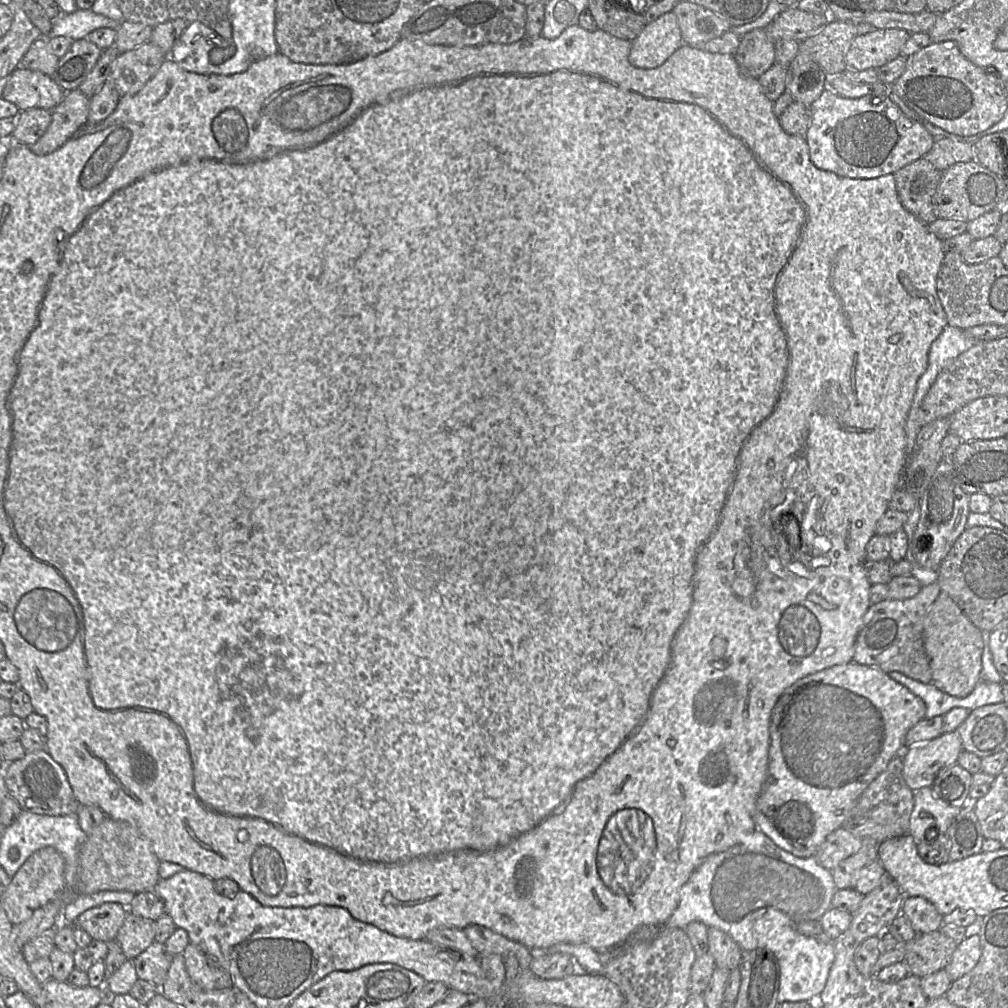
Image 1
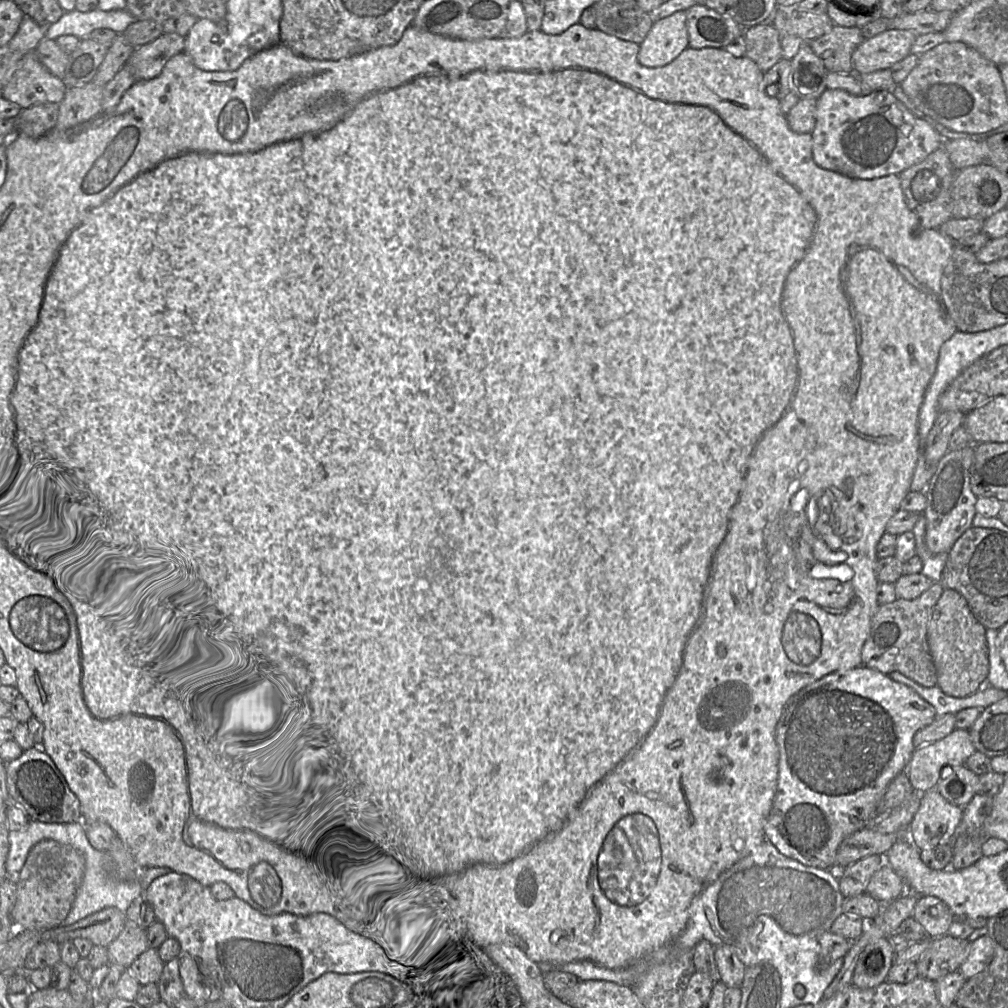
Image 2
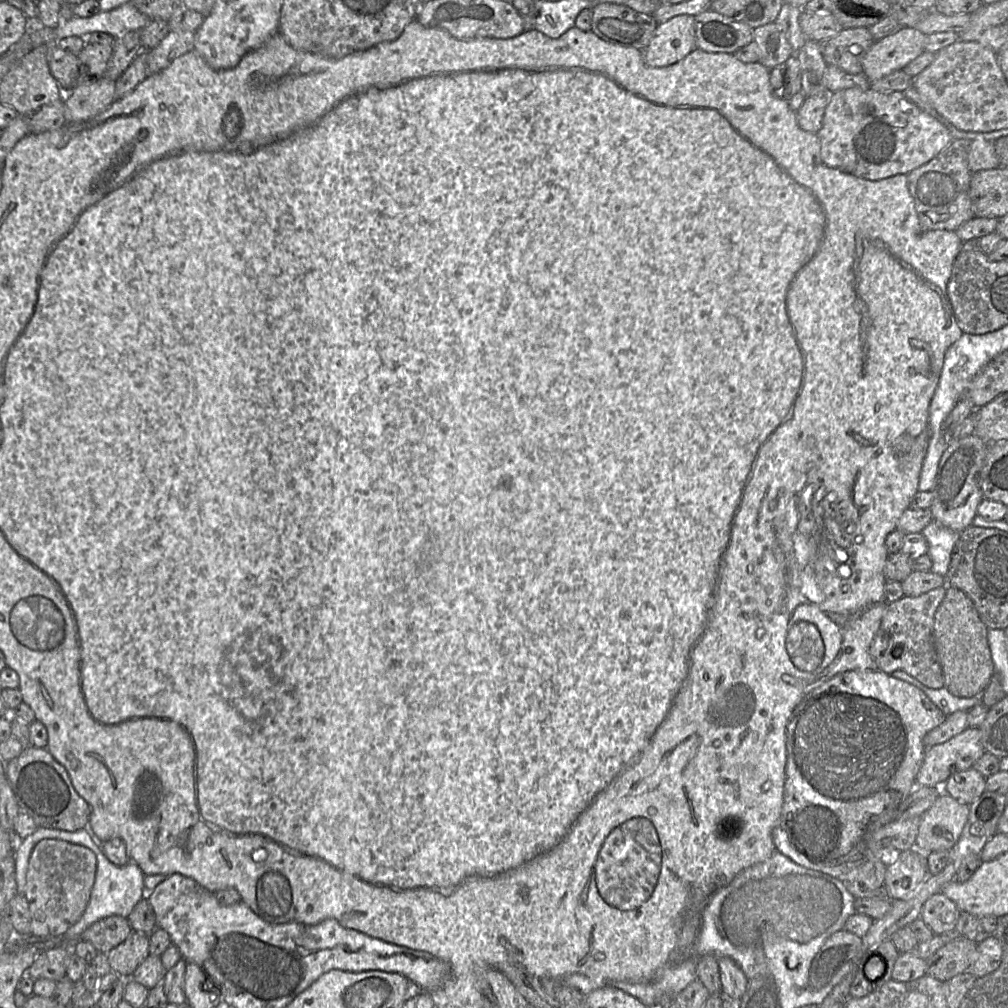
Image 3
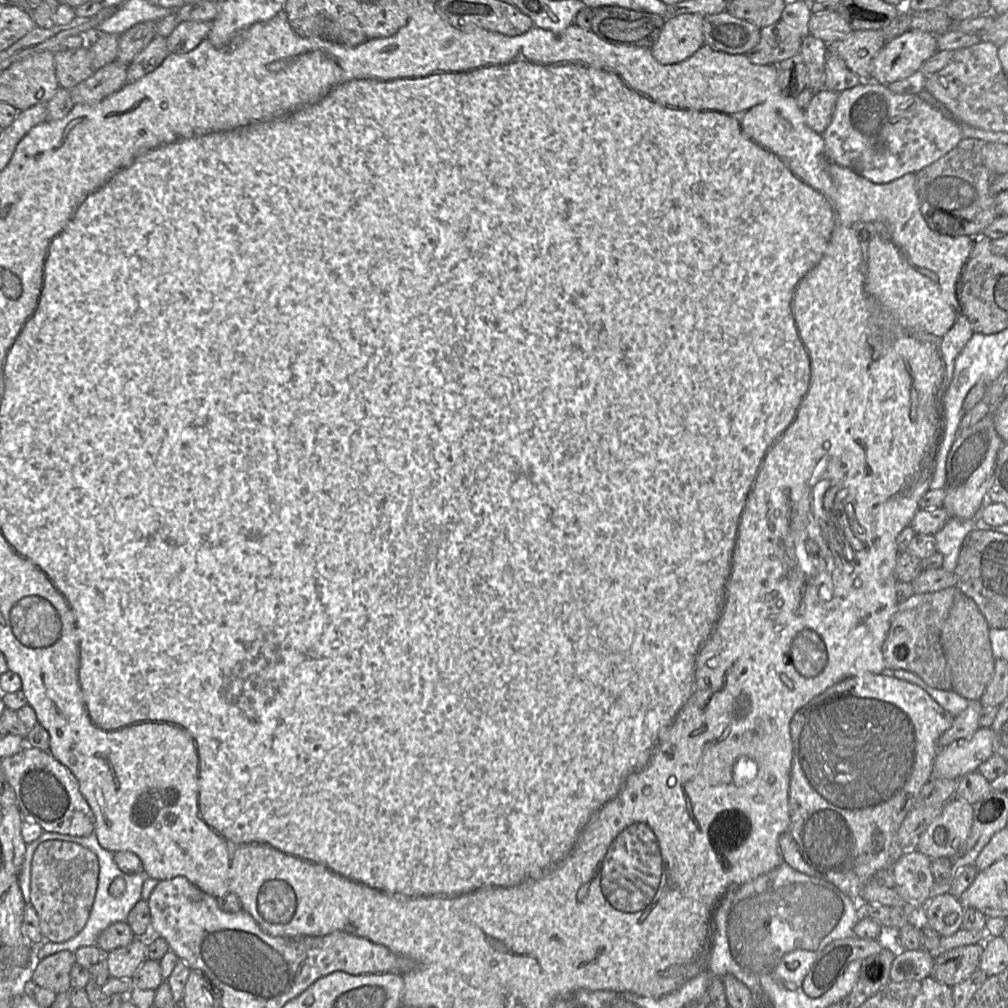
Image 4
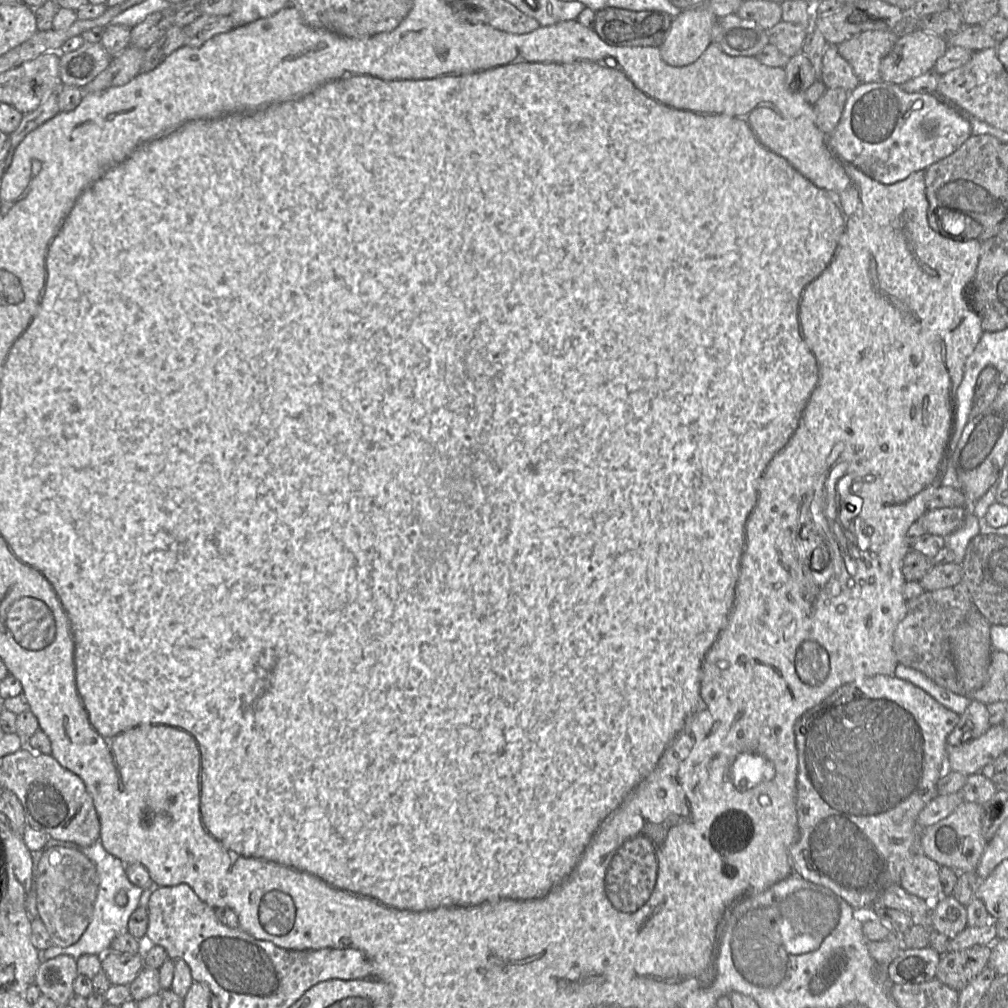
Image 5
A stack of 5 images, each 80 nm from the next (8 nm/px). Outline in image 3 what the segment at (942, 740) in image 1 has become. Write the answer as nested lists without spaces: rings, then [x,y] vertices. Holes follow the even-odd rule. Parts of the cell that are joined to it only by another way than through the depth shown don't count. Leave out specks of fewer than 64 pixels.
[[[967,728],[950,740],[927,748],[917,786],[940,787],[956,771],[966,771],[985,753],[979,728]]]

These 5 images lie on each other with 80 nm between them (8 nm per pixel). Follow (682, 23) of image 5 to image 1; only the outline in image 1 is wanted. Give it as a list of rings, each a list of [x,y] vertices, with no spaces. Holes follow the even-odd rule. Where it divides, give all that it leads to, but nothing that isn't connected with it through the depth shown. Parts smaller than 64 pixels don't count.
[[[667,12],[647,24],[632,41],[629,62],[643,69],[661,66],[683,44],[674,12]]]

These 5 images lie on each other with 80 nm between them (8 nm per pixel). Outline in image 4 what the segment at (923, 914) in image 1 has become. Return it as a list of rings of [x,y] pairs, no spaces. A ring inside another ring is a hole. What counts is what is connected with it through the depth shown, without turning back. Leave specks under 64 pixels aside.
[[[950,892],[931,898],[924,911],[925,924],[941,936],[949,936],[961,928],[964,906]]]

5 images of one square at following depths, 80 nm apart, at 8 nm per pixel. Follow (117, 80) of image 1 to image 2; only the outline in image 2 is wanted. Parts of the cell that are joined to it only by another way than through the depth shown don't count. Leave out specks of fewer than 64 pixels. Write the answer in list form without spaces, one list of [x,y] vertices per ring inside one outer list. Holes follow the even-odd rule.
[[[163,33],[156,40],[134,50],[126,65],[136,81],[153,79],[162,72],[167,61],[184,52],[185,36]]]

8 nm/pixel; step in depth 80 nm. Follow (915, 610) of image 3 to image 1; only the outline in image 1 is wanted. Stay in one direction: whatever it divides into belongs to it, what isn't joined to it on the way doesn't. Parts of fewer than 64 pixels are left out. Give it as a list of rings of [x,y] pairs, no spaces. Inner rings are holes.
[[[936,583],[923,586],[912,598],[886,599],[868,608],[859,629],[853,662],[878,668],[885,673],[899,672],[918,682],[932,683],[932,671],[923,642],[924,619],[941,589]]]

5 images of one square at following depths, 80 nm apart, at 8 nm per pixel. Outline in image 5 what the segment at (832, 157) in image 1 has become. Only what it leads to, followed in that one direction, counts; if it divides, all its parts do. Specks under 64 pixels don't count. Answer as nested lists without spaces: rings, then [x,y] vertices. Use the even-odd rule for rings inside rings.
[[[877,81],[860,83],[849,92],[839,123],[828,135],[828,142],[840,159],[880,183],[894,184],[906,179],[913,172],[926,170],[930,165],[951,155],[971,135],[970,123],[934,95],[908,93],[899,85]]]

